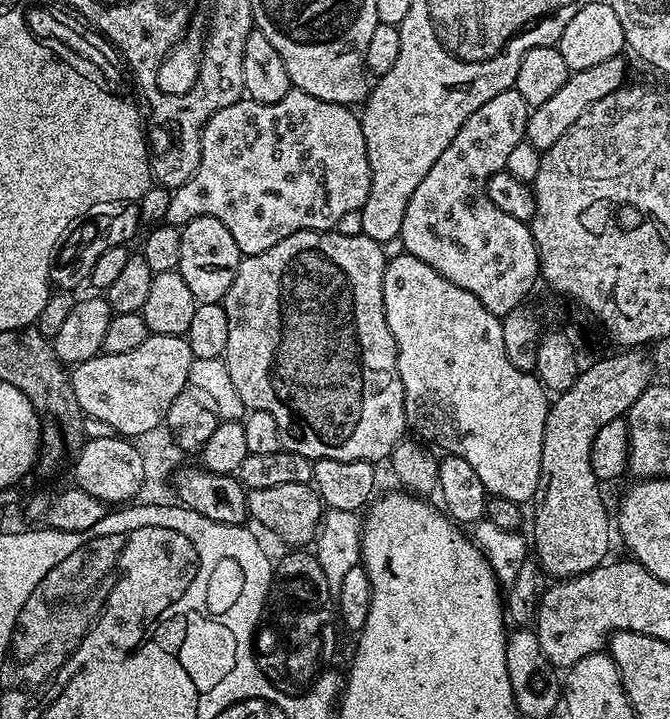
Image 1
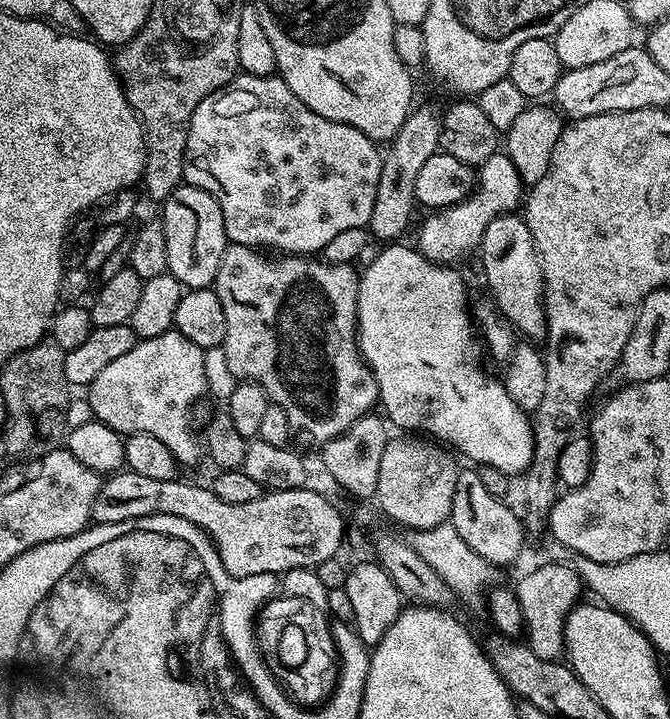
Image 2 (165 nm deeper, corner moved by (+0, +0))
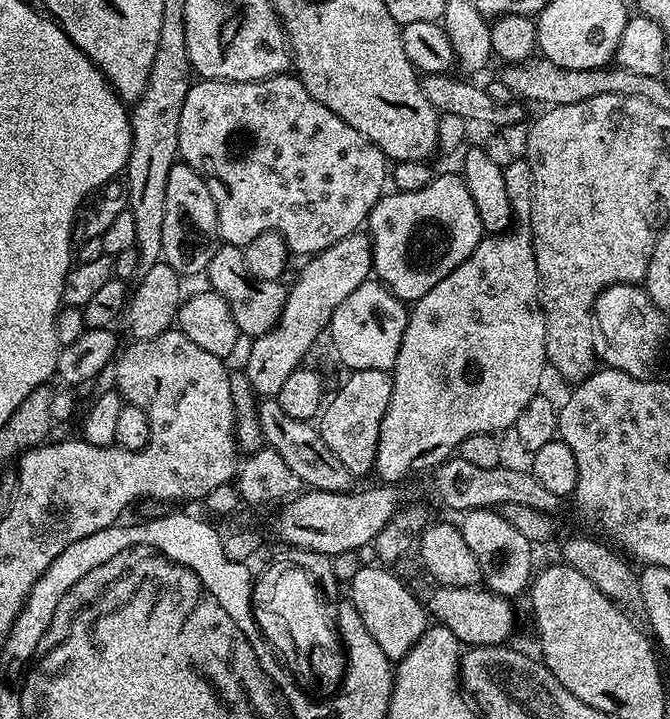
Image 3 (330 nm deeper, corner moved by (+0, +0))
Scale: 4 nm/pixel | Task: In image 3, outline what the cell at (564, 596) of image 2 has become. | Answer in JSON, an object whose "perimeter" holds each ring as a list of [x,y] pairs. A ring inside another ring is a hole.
{"perimeter":[[[433,587],[433,592],[426,596],[426,608],[433,621],[449,628],[461,645],[479,646],[482,644],[504,644],[516,628],[516,612],[512,609],[513,601],[506,596],[497,596],[487,587],[444,588]]]}

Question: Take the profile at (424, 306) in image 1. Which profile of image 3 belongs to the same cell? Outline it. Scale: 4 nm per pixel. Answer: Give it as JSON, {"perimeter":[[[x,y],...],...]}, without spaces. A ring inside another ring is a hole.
{"perimeter":[[[375,278],[364,281],[354,294],[334,310],[330,333],[336,356],[348,370],[382,370],[395,368],[398,350],[402,346],[402,334],[408,325],[409,309],[405,301],[399,300],[385,284]]]}

